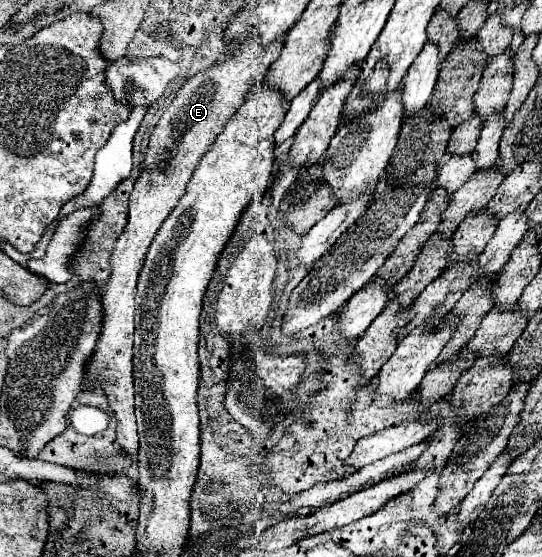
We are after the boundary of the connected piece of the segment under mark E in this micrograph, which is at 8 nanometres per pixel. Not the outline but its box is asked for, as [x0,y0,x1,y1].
[82,33,286,459]

